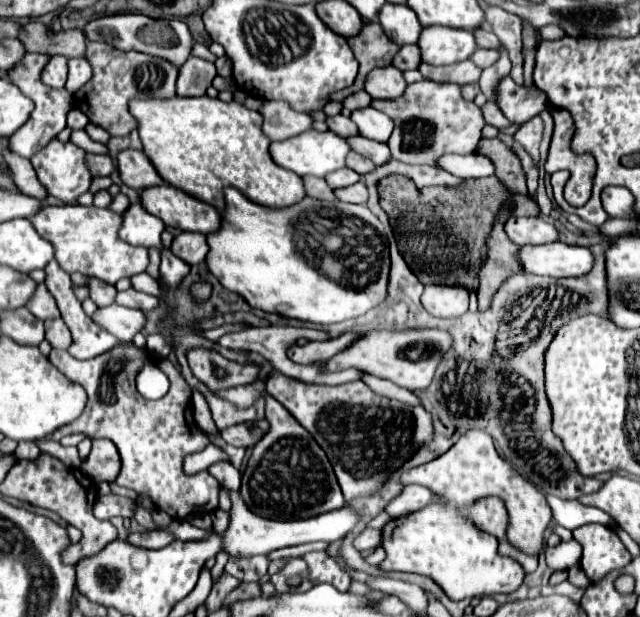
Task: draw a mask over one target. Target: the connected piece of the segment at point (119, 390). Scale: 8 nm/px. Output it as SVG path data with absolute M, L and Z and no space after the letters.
M132 343L128 349L116 347L110 353L88 361L78 361L68 351L52 349L50 363L62 375L82 385L88 393L88 405L84 413L64 429L58 429L50 439L60 441L70 433L86 433L92 439L110 439L118 447L122 459L122 469L114 483L134 489L138 495L150 495L154 505L174 519L186 519L190 515L204 513L208 507L210 511L218 509L218 481L208 471L200 471L196 475L186 475L182 471L184 457L202 451L210 439L194 425L190 385L168 359L158 361L158 365L170 377L172 387L166 397L158 401L148 401L136 391L134 379L144 363L144 353Z

